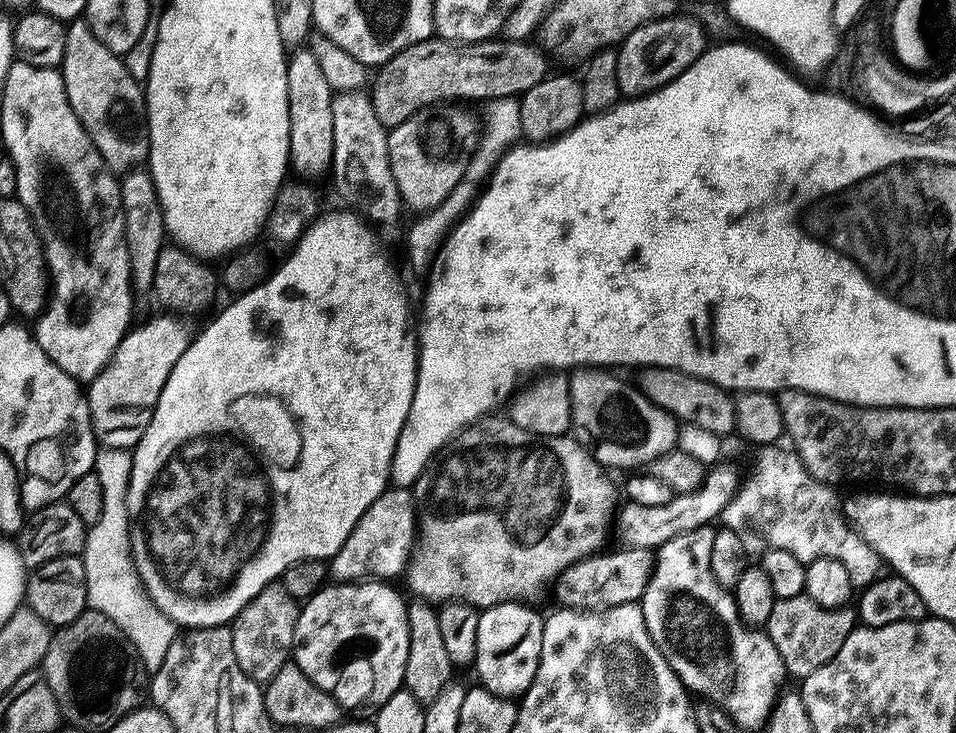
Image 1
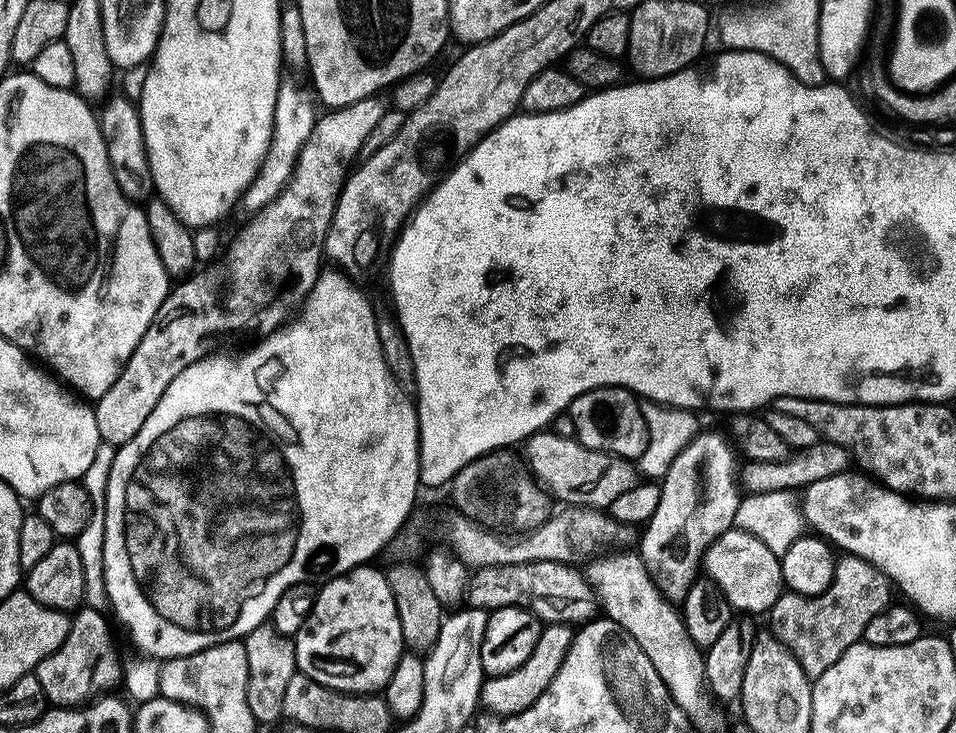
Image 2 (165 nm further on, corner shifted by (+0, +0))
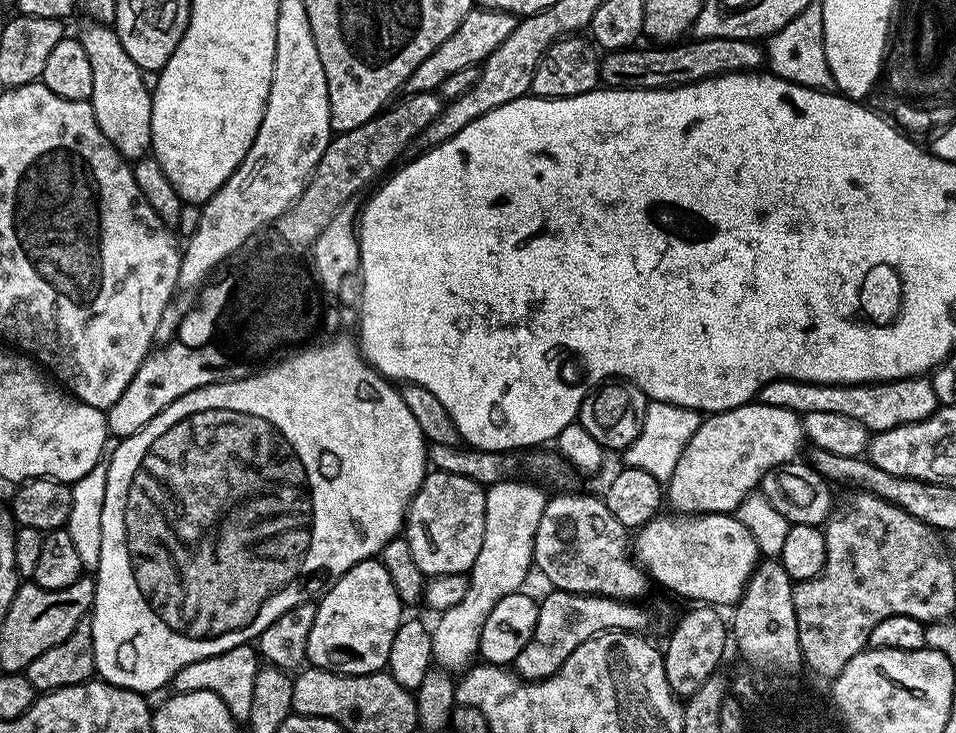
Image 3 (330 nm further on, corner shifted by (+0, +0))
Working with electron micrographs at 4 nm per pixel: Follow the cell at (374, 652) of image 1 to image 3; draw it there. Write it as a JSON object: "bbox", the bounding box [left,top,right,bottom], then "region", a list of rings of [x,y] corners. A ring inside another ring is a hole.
{"bbox":[307,559,402,676],"region":[[[364,559],[352,569],[334,580],[334,583],[319,597],[316,604],[314,626],[308,639],[307,663],[313,668],[326,668],[330,672],[338,672],[341,676],[370,676],[381,671],[388,663],[390,646],[394,642],[394,634],[402,623],[402,601],[396,593],[394,582],[390,582],[390,574],[379,559]]]}

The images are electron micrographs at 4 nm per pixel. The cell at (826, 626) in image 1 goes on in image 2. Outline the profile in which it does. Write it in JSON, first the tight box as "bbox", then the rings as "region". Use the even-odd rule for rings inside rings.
{"bbox":[770,554,890,677],"region":[[[851,554],[841,555],[836,562],[836,577],[825,592],[817,596],[799,596],[797,592],[788,590],[778,598],[778,602],[774,602],[770,613],[771,635],[792,653],[805,676],[818,677],[822,670],[834,666],[849,646],[861,643],[866,622],[870,622],[870,618],[890,602],[888,588],[888,577],[867,560]]]}

